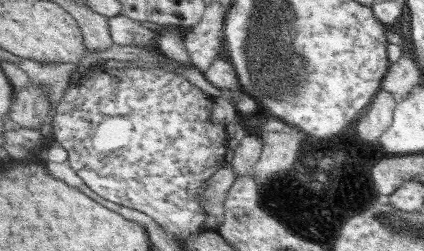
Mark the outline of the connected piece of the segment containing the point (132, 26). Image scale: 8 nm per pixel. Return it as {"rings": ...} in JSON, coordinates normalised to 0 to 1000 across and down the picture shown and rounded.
{"rings":[[[267,64],[257,80],[257,135],[271,175],[290,183],[356,183],[366,159],[366,127],[328,104],[328,88],[304,64]]]}

